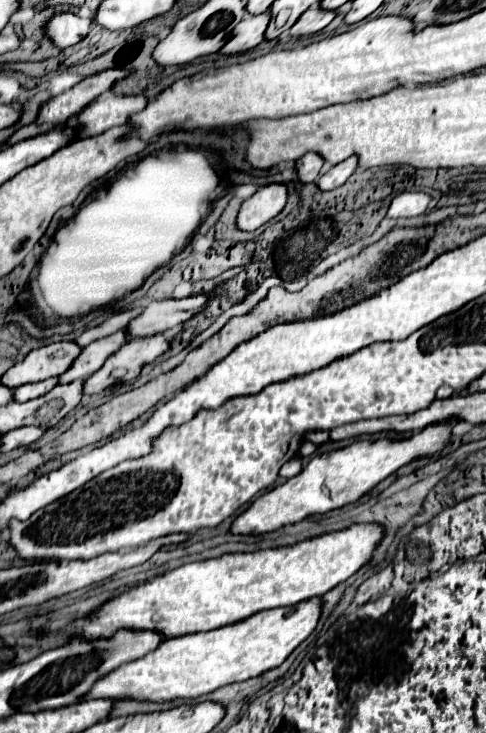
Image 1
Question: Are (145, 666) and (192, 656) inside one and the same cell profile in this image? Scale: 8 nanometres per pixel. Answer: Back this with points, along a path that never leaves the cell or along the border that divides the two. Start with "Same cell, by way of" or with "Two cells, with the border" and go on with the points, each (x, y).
Same cell, by way of (169, 665)

